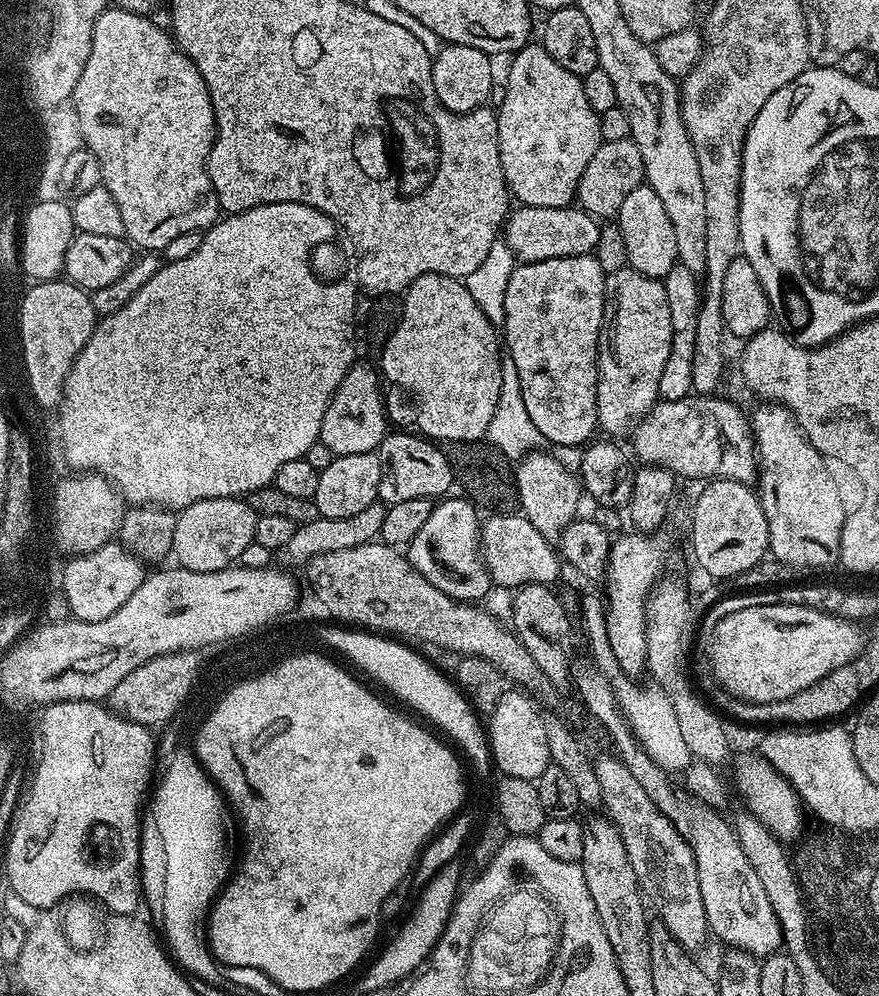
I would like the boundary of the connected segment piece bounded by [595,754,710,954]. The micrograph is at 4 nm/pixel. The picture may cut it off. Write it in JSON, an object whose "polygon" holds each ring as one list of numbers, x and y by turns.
{"polygon":[[607,755,595,761,598,786,602,786,603,811,618,830,618,834,622,834,626,854,630,854,630,866,634,866,634,874,640,883,640,891,650,901,651,907,652,904,656,907,655,915,664,923,666,930,670,930,672,937,685,952,696,954,710,940,710,933,706,922,706,906,702,906,702,890,698,890,698,870,692,848,672,825,672,820,666,818,666,814,662,814,662,810,658,810,654,802,650,802,646,790,642,790,642,785,636,781,634,774,630,774,630,770,626,770,624,763,617,760,615,755]]}

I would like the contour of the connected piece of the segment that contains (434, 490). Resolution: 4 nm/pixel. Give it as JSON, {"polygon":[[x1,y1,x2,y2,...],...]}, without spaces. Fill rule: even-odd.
{"polygon":[[389,431,380,443,378,455,386,469,389,482,381,483,379,499,384,504,397,504,398,502,410,502,410,498,443,497,451,488,454,488,452,467,446,458,443,447,423,435,411,436,408,432],[444,492,444,493,443,493]]}

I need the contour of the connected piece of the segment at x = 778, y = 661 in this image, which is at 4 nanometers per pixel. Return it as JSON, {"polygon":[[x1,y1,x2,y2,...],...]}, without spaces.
{"polygon":[[759,604,758,606,746,606,734,610,730,614,726,614,720,621,716,623,714,635,716,641,712,644,712,656,710,662,716,668,716,672,720,672,720,680,724,680,724,684,728,684,728,688,732,688,732,692,740,692,740,697,748,699,750,702,774,702,778,699,790,698,799,691,805,690,808,686,813,686,814,682,822,678,826,674,830,674,836,667,846,666,862,649,862,639,860,640,859,623,843,620,837,616,826,614,822,610,810,610,810,606,794,606,793,604]]}

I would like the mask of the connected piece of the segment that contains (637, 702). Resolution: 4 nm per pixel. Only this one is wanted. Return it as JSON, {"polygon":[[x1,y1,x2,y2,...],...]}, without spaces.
{"polygon":[[584,596,580,600,580,616,584,619,584,632,588,635,588,644,592,647,590,653,591,659,603,668,609,680,612,682,612,689,616,695,618,706,622,710,622,714,628,720,632,732,636,736,636,741,640,743,641,748,646,754,650,754,650,758,654,758,654,762,658,762,658,766,669,770,687,769,690,763,690,753,682,738,681,729,678,727,678,717,674,714,674,706,670,702,670,698,663,693,662,689,653,682,646,683,643,688,640,684,635,684,627,675,622,674,622,667,616,660,614,650,610,650,610,638,606,630,606,617,608,617,608,609,605,601,600,600,596,596]]}

